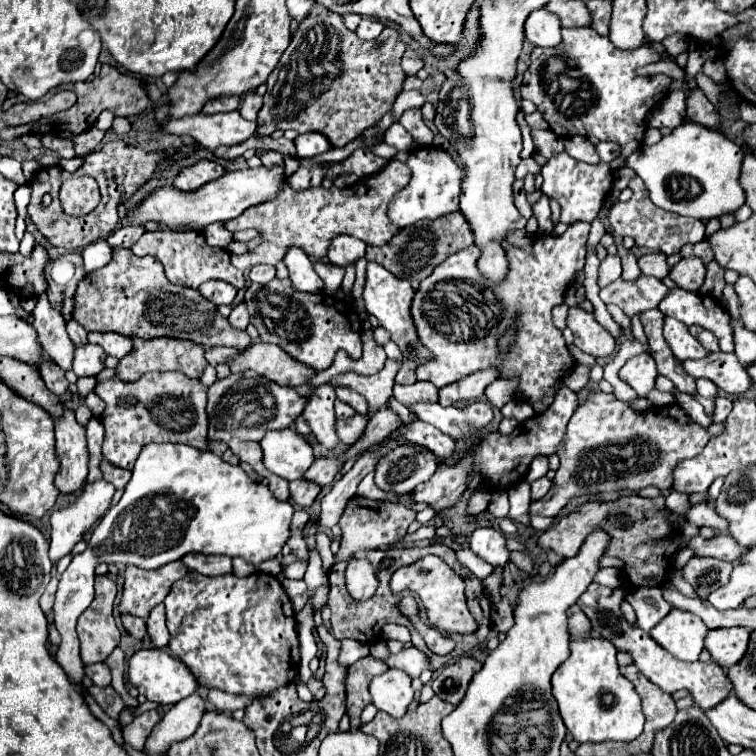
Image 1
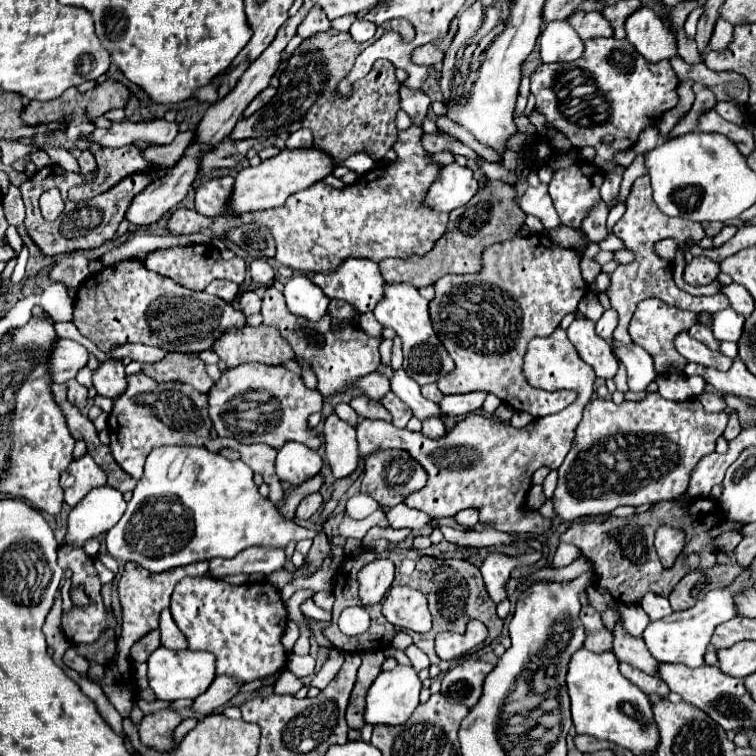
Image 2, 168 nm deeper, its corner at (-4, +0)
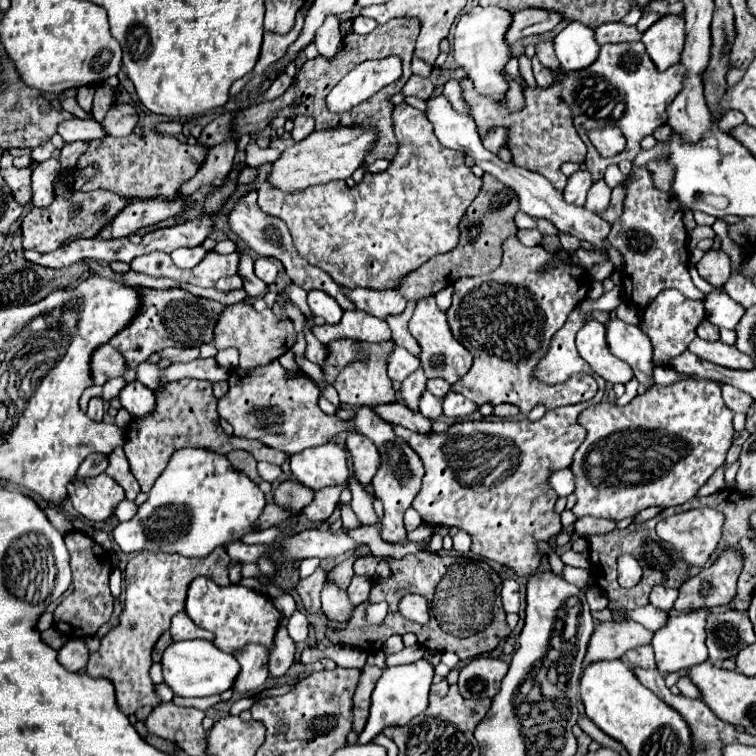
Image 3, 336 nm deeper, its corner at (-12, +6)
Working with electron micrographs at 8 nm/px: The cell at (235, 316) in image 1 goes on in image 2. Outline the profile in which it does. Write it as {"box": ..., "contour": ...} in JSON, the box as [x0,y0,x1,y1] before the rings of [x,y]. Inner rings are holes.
{"box":[238,291,260,317],"contour":[[[254,291],[242,293],[238,305],[240,305],[240,311],[242,311],[246,317],[250,317],[250,315],[254,315],[254,313],[260,313],[260,297],[258,297]]]}

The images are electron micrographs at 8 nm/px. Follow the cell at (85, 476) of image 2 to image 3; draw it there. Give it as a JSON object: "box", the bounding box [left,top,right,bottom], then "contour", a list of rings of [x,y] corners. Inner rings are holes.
{"box":[68,473,124,523],"contour":[[[106,473],[92,479],[74,479],[68,485],[68,497],[74,509],[88,521],[102,523],[114,515],[114,509],[124,501],[124,489]]]}

